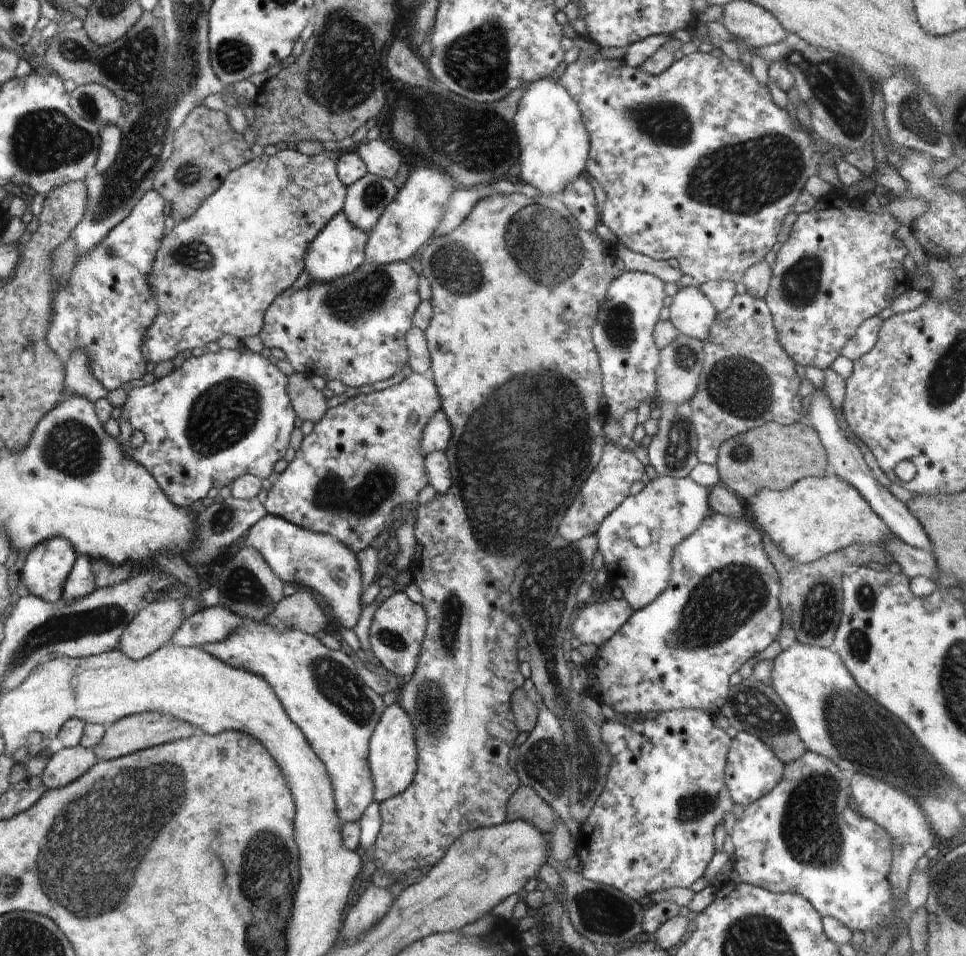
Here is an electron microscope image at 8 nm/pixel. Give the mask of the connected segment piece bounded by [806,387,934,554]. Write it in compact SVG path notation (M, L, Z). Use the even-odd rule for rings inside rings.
M814 387L813 393L810 395L812 400L807 410L806 421L819 434L819 439L826 451L827 461L830 464L830 472L856 488L862 495L862 498L871 506L871 509L887 524L894 536L902 539L910 546L934 554L932 541L926 534L924 527L918 522L918 519L901 500L898 500L886 487L876 481L858 447L844 436L840 426L837 424L836 416L832 406L830 406L827 394L823 394Z

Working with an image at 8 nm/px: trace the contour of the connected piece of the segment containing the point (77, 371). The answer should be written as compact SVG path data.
M73 351L66 362L66 396L80 395L90 402L106 399L108 391L93 375L84 351Z

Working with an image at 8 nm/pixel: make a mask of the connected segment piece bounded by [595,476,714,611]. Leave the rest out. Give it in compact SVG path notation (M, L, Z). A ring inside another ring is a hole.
M659 476L645 484L637 494L628 495L604 520L596 531L597 549L604 556L607 576L613 588L620 588L624 600L635 610L644 608L667 589L672 572L675 548L714 512L708 502L710 489L696 484L690 477Z

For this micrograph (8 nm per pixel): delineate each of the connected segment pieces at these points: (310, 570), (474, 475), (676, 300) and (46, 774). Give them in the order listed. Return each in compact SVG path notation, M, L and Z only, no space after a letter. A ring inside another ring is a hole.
M266 515L238 542L246 547L255 548L273 573L285 583L314 588L328 606L332 608L332 622L344 628L356 626L360 618L360 598L362 598L362 574L360 564L354 556L354 551L334 535L313 531L288 522L287 519L274 515Z
M498 193L483 196L475 202L468 216L454 230L436 235L425 248L421 249L420 266L431 286L432 296L429 301L433 308L430 324L424 334L431 358L430 378L438 389L441 408L451 426L449 445L444 451L449 460L452 486L448 492L437 492L432 500L422 503L417 508L415 516L417 554L411 568L407 570L410 573L411 582L420 588L424 596L421 604L428 615L428 628L421 650L419 669L408 682L402 684L398 695L398 704L410 717L415 730L417 769L412 784L403 793L379 803L381 831L371 846L371 859L375 868L390 874L394 883L406 880L412 874L412 870L426 872L431 869L465 832L506 822L508 799L521 785L519 774L506 760L519 730L514 724L510 696L514 690L522 687L525 680L525 676L519 669L523 659L522 654L521 652L516 654L516 648L518 648L516 642L521 637L522 629L519 622L508 618L510 616L506 610L510 604L508 588L518 564L524 562L524 558L534 554L538 548L544 548L556 536L558 522L565 518L583 482L599 463L603 446L608 442L603 425L609 418L609 406L603 393L603 378L599 356L593 343L592 325L600 312L602 303L606 300L608 287L619 273L614 266L618 257L617 250L618 246L602 241L595 232L585 231L560 199L528 198L527 195L518 193L508 194L508 196ZM542 242L546 244L544 252L542 252ZM528 444L534 444L530 454L528 454ZM534 450L536 450L536 484L534 484ZM514 466L520 466L516 474L514 474Z
M698 286L678 289L669 306L669 321L678 332L699 338L702 342L709 335L717 310L699 291Z
M80 744L66 747L54 753L47 760L41 775L42 782L48 789L66 786L69 782L82 777L99 761L91 748L83 747Z

